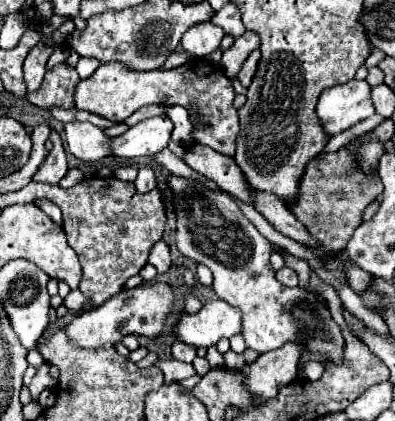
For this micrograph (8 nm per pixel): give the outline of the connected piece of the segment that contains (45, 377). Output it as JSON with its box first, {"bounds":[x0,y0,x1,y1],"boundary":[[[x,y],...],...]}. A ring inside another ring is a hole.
{"bounds":[30,364,58,400],"boundary":[[[44,364],[44,366],[36,372],[36,376],[32,378],[32,384],[30,384],[32,400],[38,400],[40,392],[42,392],[44,388],[56,386],[56,382],[58,382],[58,372],[56,372],[56,368],[52,368],[52,364]]]}

